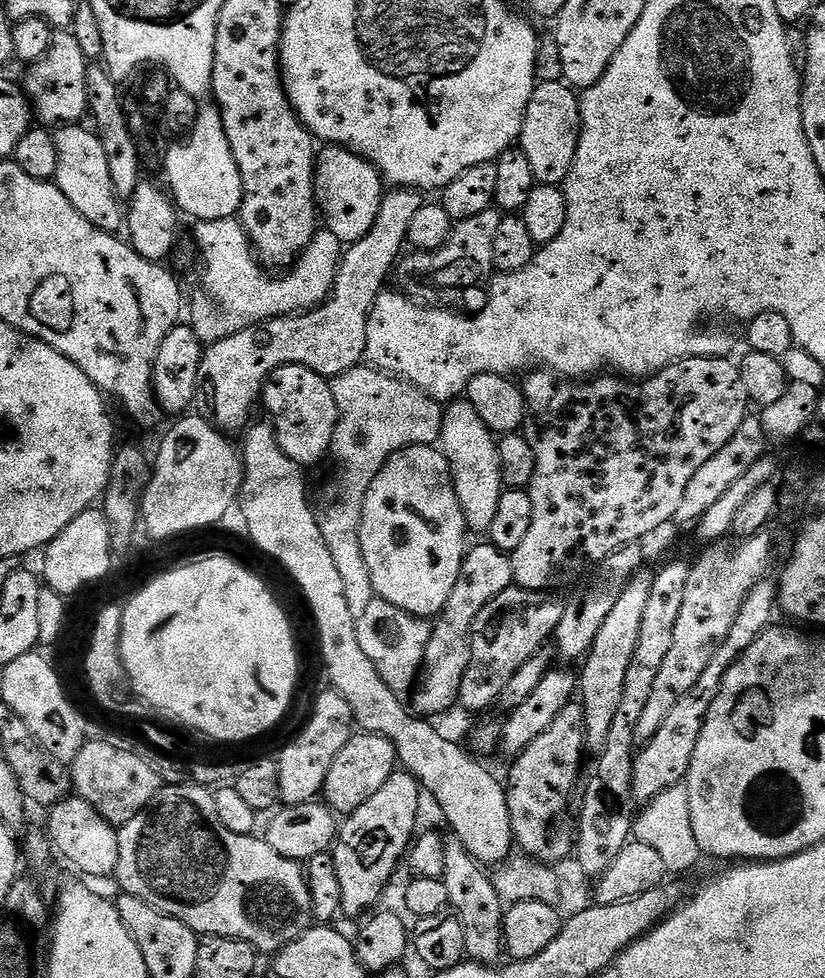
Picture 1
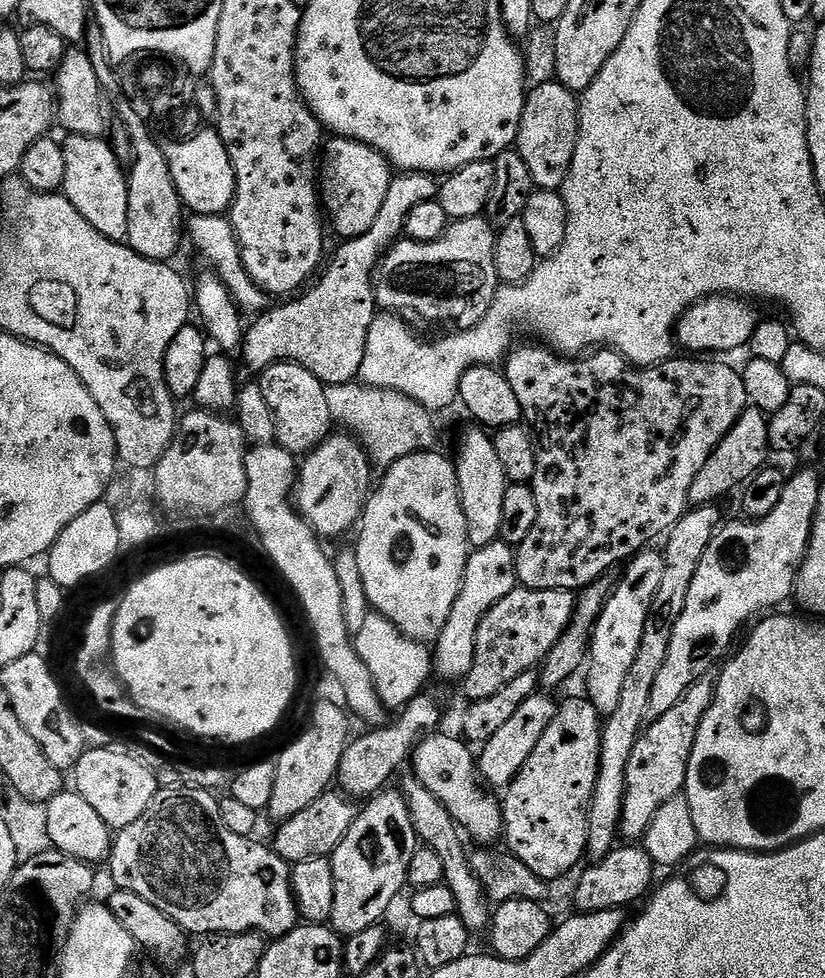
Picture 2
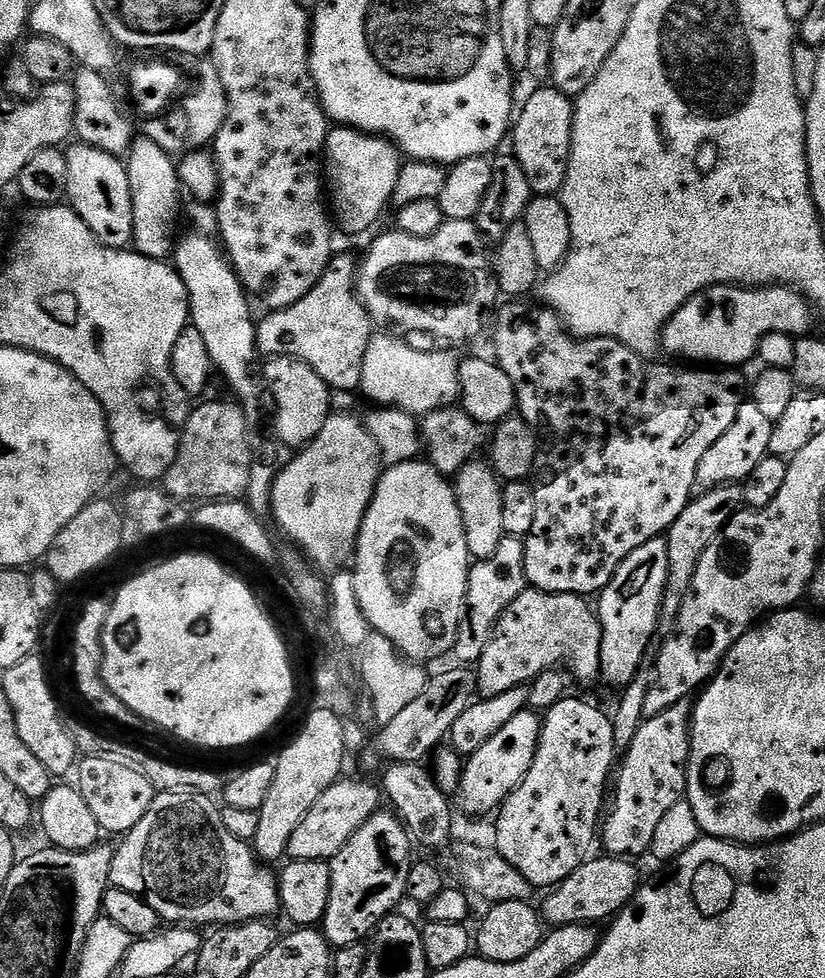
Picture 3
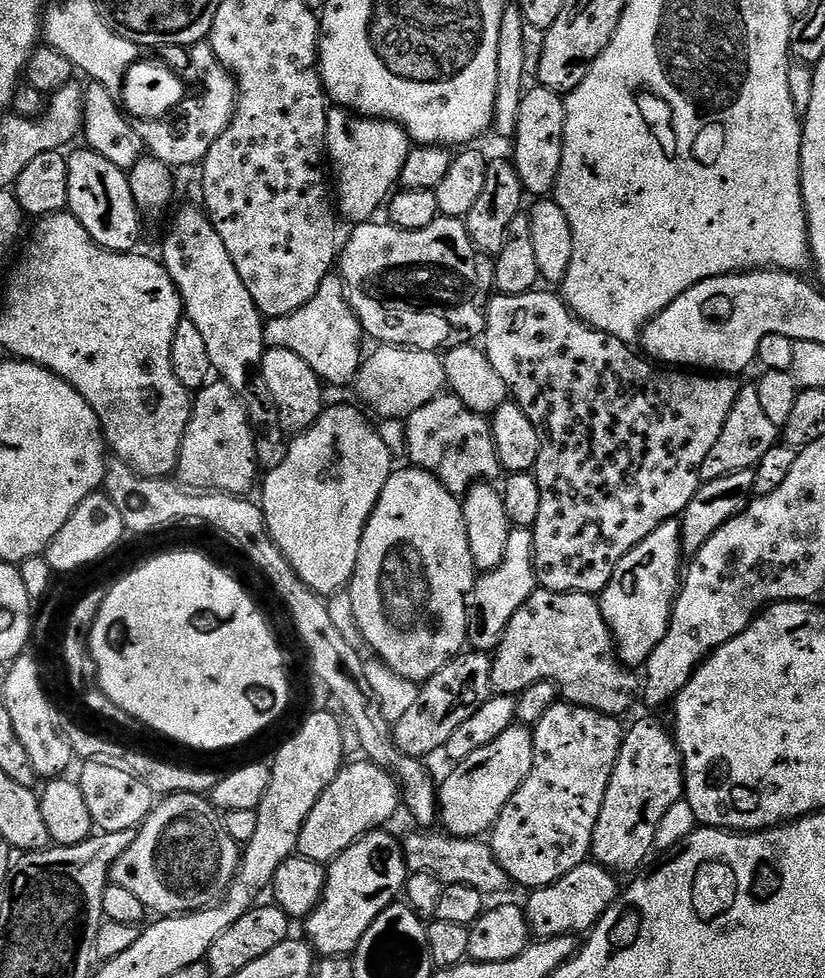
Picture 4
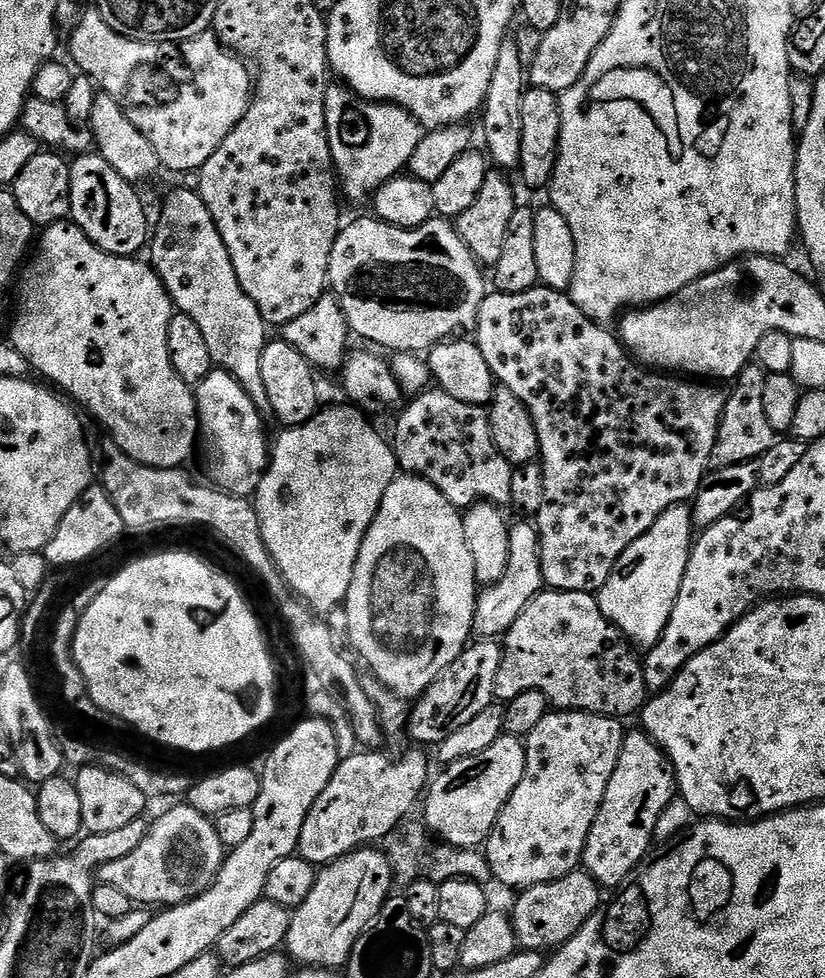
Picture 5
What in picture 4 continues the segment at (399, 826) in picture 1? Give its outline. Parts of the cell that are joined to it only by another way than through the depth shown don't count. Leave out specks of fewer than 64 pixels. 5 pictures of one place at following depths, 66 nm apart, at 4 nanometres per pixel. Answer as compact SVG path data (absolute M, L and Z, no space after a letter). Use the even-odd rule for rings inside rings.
M377 830L367 832L354 846L350 846L344 853L327 865L328 877L322 898L318 906L308 915L306 927L306 939L313 949L321 957L326 956L348 956L355 952L358 942L362 942L362 934L370 930L374 918L382 914L392 904L397 903L398 897L404 891L404 884L410 875L408 864L404 861L404 849L399 839L388 833L388 830Z

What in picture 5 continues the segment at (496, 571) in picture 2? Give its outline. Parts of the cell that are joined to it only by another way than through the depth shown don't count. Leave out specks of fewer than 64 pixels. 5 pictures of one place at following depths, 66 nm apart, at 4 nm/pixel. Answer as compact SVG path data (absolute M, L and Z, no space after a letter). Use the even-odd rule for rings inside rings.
M513 523L508 529L510 534L510 562L506 566L506 574L497 584L489 584L476 597L474 622L472 631L480 638L500 638L518 622L518 614L526 610L526 606L538 593L545 591L542 562L540 561L540 531L535 523Z

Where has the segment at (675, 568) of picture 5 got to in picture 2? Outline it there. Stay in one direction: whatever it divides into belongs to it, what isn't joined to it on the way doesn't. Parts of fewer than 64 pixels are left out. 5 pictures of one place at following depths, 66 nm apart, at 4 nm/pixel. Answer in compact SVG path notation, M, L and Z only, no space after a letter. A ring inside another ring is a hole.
M645 550L636 553L627 561L620 580L615 581L612 597L606 602L602 614L592 630L592 642L586 661L588 672L588 692L586 698L601 717L614 714L618 707L618 697L622 694L622 685L630 671L634 657L638 655L638 646L642 646L642 626L646 626L646 614L650 614L650 602L658 594L658 585L662 583L663 555L659 551Z

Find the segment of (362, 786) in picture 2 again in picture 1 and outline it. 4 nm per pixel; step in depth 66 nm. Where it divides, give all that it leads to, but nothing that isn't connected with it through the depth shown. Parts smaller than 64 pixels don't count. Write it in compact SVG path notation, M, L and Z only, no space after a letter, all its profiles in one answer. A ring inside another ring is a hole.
M356 734L338 750L338 758L334 758L334 766L330 766L330 774L326 774L326 782L322 793L323 803L337 814L347 814L358 810L362 802L378 794L386 783L386 778L397 771L396 747L385 736Z

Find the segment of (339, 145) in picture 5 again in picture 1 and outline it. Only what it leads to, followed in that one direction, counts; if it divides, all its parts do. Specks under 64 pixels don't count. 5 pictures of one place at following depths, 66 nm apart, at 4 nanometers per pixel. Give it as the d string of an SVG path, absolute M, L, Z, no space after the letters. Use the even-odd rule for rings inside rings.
M324 146L319 149L316 158L316 206L323 227L334 234L341 245L353 244L370 234L385 191L386 184L380 171L369 160L345 148Z

